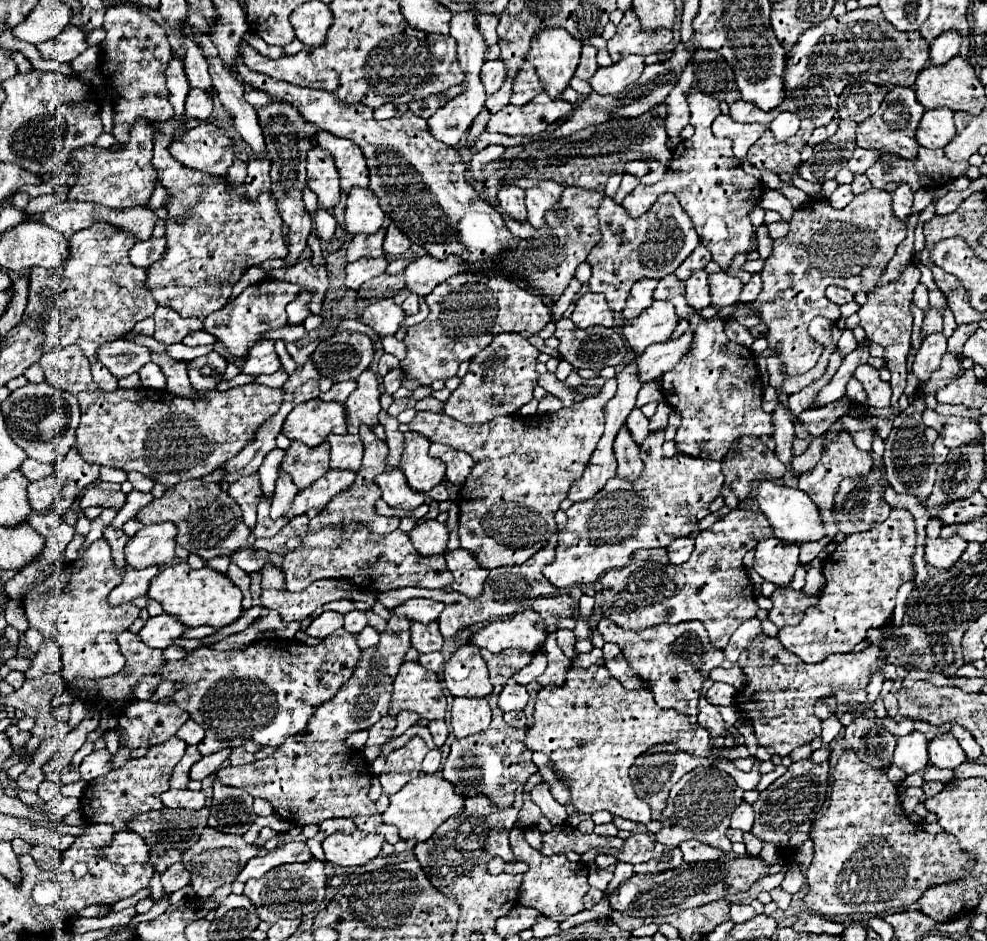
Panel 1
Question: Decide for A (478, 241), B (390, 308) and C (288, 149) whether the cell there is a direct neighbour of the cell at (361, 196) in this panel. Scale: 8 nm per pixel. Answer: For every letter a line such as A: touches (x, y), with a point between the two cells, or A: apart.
A: touches (378, 201)
B: apart
C: apart

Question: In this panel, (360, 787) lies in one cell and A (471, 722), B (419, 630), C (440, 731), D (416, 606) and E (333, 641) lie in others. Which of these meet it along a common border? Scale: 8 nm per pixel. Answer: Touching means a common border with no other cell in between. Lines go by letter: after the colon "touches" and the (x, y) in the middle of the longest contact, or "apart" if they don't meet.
A: apart
B: touches (410, 634)
C: apart
D: touches (402, 616)
E: touches (323, 702)

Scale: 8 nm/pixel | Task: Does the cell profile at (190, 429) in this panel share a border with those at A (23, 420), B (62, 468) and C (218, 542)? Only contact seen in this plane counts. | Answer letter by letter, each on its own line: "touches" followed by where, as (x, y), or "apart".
A: touches (78, 404)
B: touches (85, 459)
C: touches (184, 481)

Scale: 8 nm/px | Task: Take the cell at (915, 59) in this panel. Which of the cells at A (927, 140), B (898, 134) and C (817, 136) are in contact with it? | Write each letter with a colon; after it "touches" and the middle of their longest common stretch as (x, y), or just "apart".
A: apart
B: touches (900, 85)
C: touches (820, 125)

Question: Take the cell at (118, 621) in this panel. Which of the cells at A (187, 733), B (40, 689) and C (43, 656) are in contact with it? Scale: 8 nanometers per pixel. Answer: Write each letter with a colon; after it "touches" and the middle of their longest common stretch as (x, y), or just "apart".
A: apart
B: touches (63, 677)
C: touches (58, 651)

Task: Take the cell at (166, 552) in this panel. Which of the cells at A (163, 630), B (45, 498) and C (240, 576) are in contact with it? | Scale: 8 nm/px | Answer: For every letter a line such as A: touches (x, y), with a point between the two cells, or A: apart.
A: apart
B: apart
C: apart

